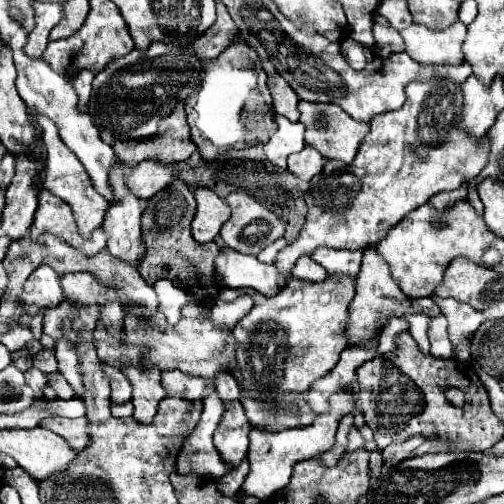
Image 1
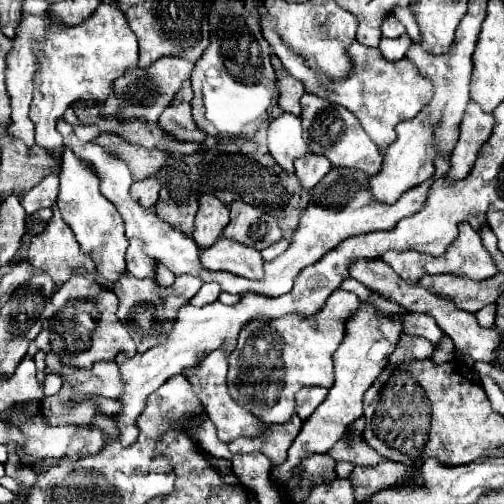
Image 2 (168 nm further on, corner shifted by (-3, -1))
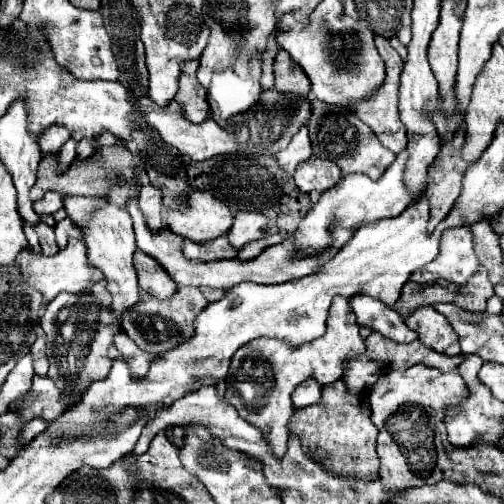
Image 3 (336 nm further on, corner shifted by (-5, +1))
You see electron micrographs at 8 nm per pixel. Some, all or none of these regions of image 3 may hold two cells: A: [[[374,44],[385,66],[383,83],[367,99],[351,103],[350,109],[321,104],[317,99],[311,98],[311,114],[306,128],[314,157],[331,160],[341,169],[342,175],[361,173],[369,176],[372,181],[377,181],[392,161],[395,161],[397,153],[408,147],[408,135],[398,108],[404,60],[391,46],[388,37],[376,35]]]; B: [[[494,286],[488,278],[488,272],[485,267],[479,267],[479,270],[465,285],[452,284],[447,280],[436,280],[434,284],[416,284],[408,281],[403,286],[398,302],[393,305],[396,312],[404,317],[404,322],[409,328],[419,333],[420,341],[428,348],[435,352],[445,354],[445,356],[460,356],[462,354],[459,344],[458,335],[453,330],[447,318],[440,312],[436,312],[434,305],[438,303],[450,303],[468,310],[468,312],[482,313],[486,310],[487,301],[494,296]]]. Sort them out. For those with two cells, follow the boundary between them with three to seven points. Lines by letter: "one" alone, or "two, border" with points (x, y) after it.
A: two, border (350, 108), (372, 132), (395, 155)
B: two, border (433, 305), (421, 305), (404, 317)

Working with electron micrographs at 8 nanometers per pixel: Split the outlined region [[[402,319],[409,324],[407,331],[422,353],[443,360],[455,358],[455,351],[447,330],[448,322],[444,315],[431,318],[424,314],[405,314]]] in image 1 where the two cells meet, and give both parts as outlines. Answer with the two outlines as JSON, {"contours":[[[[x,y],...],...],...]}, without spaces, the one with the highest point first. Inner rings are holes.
{"contours":[[[[405,314],[402,316],[402,319],[409,324],[407,331],[409,331],[411,337],[414,338],[414,341],[418,344],[419,349],[422,350],[422,353],[429,354],[431,346],[428,333],[431,317],[424,314]]],[[[444,315],[430,319],[428,337],[431,348],[429,349],[429,355],[443,360],[455,358],[455,351],[447,329],[448,322]]]]}

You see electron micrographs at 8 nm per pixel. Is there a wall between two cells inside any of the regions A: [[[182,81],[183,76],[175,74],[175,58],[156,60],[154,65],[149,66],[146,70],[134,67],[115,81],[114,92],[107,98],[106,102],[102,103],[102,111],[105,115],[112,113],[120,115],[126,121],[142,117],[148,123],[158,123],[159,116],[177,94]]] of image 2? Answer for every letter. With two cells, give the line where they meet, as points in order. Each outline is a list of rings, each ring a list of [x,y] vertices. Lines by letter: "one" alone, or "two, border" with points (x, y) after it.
A: one

